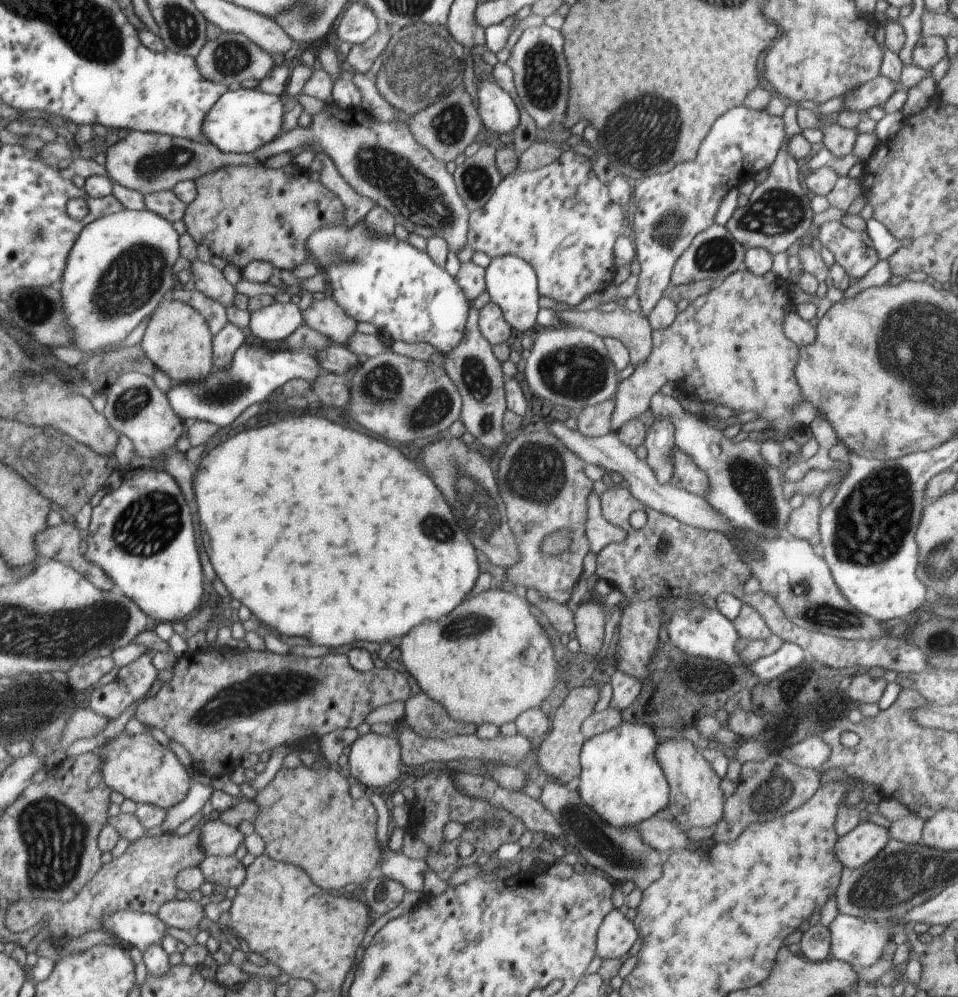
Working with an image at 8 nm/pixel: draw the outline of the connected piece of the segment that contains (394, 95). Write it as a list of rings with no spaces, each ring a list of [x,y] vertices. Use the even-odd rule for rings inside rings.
[[[416,21],[402,29],[395,29],[383,53],[383,60],[386,63],[383,63],[382,70],[374,79],[376,88],[403,117],[413,117],[416,113],[433,105],[440,96],[446,98],[448,94],[462,85],[461,79],[465,70],[464,51],[450,34],[446,25]]]

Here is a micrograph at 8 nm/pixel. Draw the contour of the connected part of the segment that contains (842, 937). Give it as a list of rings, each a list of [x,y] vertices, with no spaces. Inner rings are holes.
[[[839,912],[829,925],[830,957],[851,964],[855,970],[872,966],[893,935],[903,931],[901,927],[894,927],[890,921],[868,921]]]

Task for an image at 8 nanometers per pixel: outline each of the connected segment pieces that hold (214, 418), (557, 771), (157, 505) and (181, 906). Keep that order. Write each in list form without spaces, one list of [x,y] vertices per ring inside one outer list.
[[[251,334],[246,342],[236,351],[233,365],[227,371],[217,369],[203,381],[182,383],[172,387],[167,397],[172,410],[180,420],[213,422],[219,427],[232,424],[248,406],[263,402],[277,388],[292,380],[314,382],[319,375],[319,362],[310,351],[278,351],[268,350],[266,346],[253,344]]]
[[[591,682],[567,693],[562,705],[557,708],[555,716],[552,716],[552,723],[546,730],[547,734],[542,738],[544,741],[540,744],[540,748],[536,748],[536,753],[533,756],[536,771],[543,769],[548,776],[553,776],[557,782],[563,783],[581,774],[579,754],[585,741],[581,724],[594,712],[598,698],[599,690]]]
[[[130,470],[122,474],[123,481],[117,490],[107,493],[100,503],[93,507],[91,521],[88,527],[88,536],[86,544],[88,546],[83,554],[84,558],[92,564],[98,565],[113,580],[115,589],[122,591],[127,597],[131,598],[148,616],[152,616],[156,622],[174,622],[182,620],[190,614],[194,614],[202,602],[204,596],[204,574],[202,574],[202,566],[198,560],[198,550],[196,550],[196,536],[194,536],[194,528],[192,528],[192,516],[190,516],[190,506],[184,500],[182,490],[178,488],[178,483],[166,471],[152,472],[152,470]]]
[[[189,899],[168,901],[156,916],[167,926],[193,932],[205,915],[204,907]]]

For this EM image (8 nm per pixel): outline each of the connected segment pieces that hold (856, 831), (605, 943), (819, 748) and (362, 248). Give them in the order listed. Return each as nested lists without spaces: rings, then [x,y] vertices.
[[[869,821],[861,822],[848,834],[839,837],[835,853],[844,867],[857,869],[876,858],[890,838],[886,827]]]
[[[612,909],[597,930],[597,955],[602,959],[620,959],[626,956],[639,932],[632,921],[618,909]]]
[[[811,735],[782,750],[780,756],[802,768],[818,771],[829,759],[831,748],[818,735]]]
[[[358,221],[352,226],[347,226],[345,223],[336,223],[335,225],[324,225],[323,227],[317,228],[317,230],[307,238],[305,247],[311,255],[309,261],[319,265],[322,273],[325,272],[325,278],[327,279],[328,285],[332,288],[332,298],[336,301],[336,304],[339,304],[340,308],[357,323],[368,322],[368,324],[374,324],[378,331],[383,329],[388,332],[388,336],[390,336],[394,342],[396,340],[402,340],[402,342],[408,342],[408,344],[412,342],[424,342],[430,344],[434,351],[438,350],[444,354],[449,353],[463,339],[470,310],[466,303],[467,297],[459,287],[456,278],[450,275],[445,268],[434,264],[431,256],[426,251],[414,248],[408,241],[398,240],[393,234],[373,235],[373,232],[369,231],[364,221]]]

